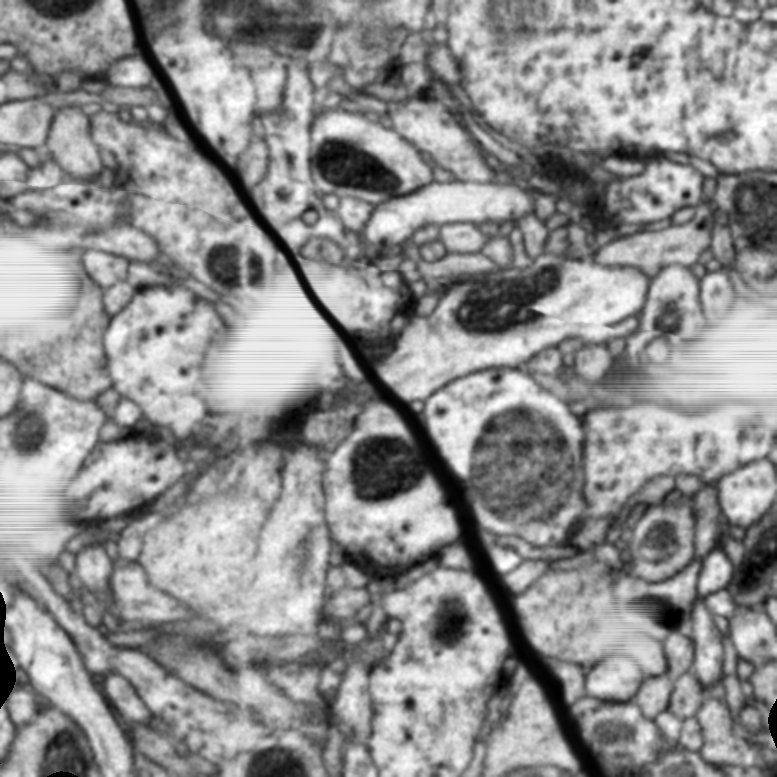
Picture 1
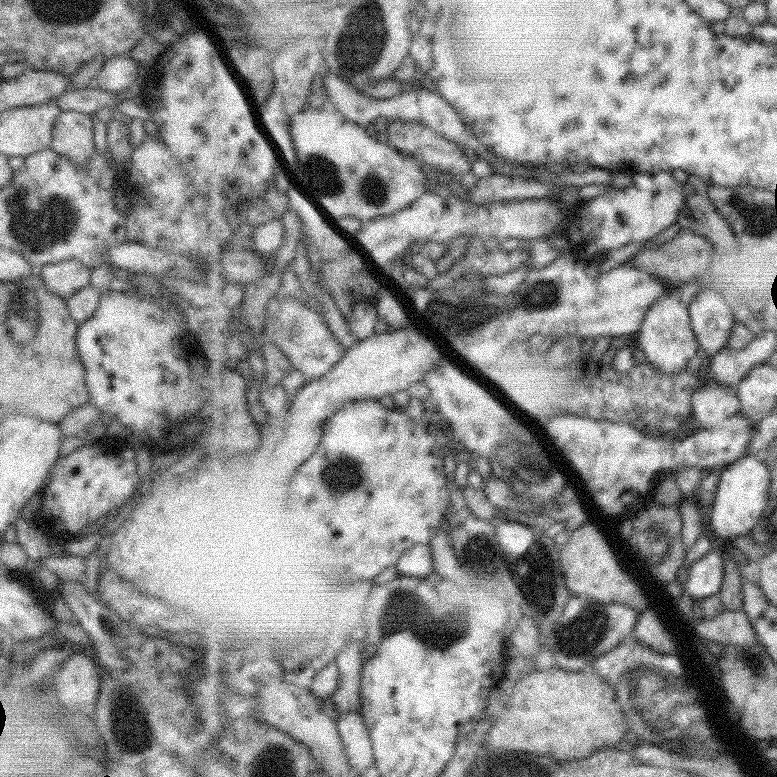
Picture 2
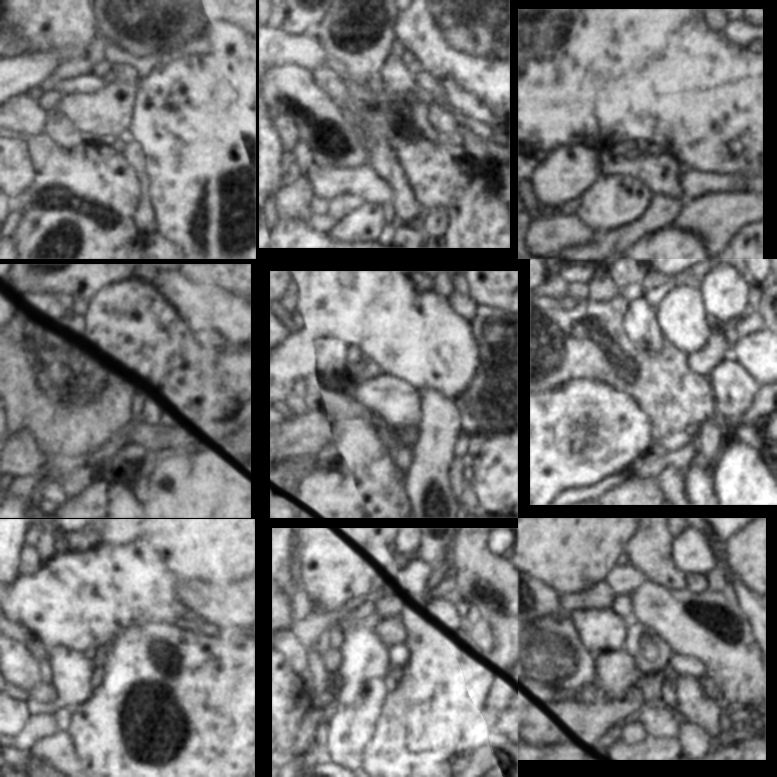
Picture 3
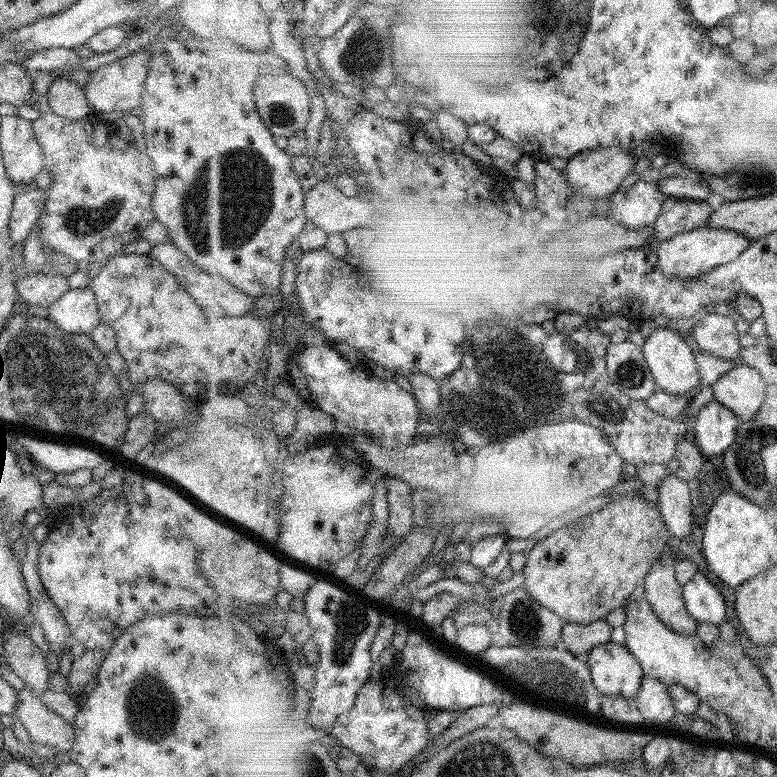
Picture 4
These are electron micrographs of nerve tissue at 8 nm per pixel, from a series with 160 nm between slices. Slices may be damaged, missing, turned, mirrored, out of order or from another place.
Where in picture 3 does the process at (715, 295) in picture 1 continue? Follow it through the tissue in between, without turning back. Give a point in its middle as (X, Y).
(726, 293)

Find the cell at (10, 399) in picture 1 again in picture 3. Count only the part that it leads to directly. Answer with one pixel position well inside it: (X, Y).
(21, 457)

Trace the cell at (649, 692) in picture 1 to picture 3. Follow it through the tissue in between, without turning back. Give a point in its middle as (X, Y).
(618, 672)

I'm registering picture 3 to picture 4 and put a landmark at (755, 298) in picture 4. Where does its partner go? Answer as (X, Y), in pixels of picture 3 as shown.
(762, 264)

